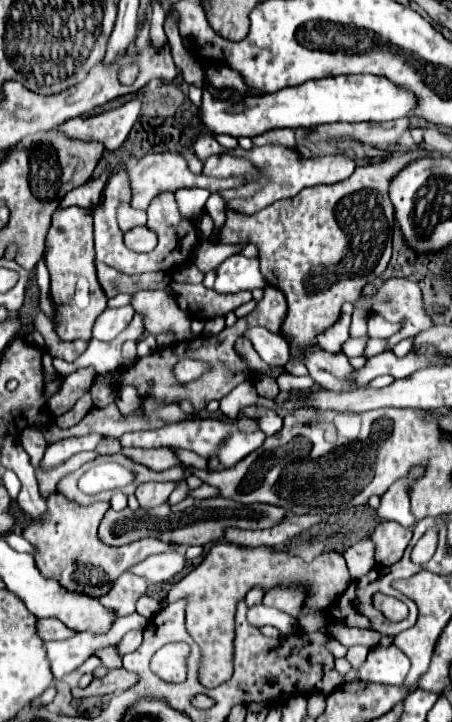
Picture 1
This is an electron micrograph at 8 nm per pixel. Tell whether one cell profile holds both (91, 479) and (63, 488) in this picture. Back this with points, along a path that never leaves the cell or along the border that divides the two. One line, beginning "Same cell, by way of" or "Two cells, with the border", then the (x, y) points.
Two cells, with the border (92, 464), (91, 468), (87, 469), (78, 480), (77, 487), (81, 490), (81, 493), (95, 497)

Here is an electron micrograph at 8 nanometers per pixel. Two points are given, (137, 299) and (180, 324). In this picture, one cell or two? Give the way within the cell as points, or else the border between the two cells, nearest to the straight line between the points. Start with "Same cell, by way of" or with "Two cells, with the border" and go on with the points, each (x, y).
Same cell, by way of (158, 316)

